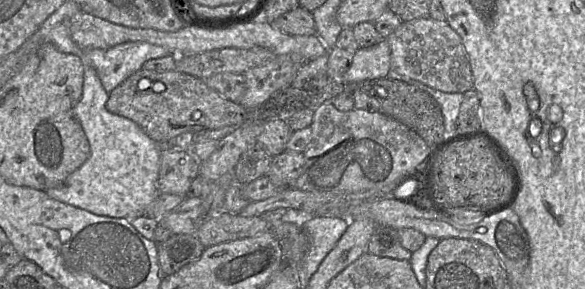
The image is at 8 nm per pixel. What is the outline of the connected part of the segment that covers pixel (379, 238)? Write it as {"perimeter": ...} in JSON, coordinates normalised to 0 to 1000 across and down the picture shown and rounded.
{"perimeter":[[[646,782],[636,813],[627,872],[648,886],[699,903],[704,872],[691,858],[680,796],[665,782]]]}

